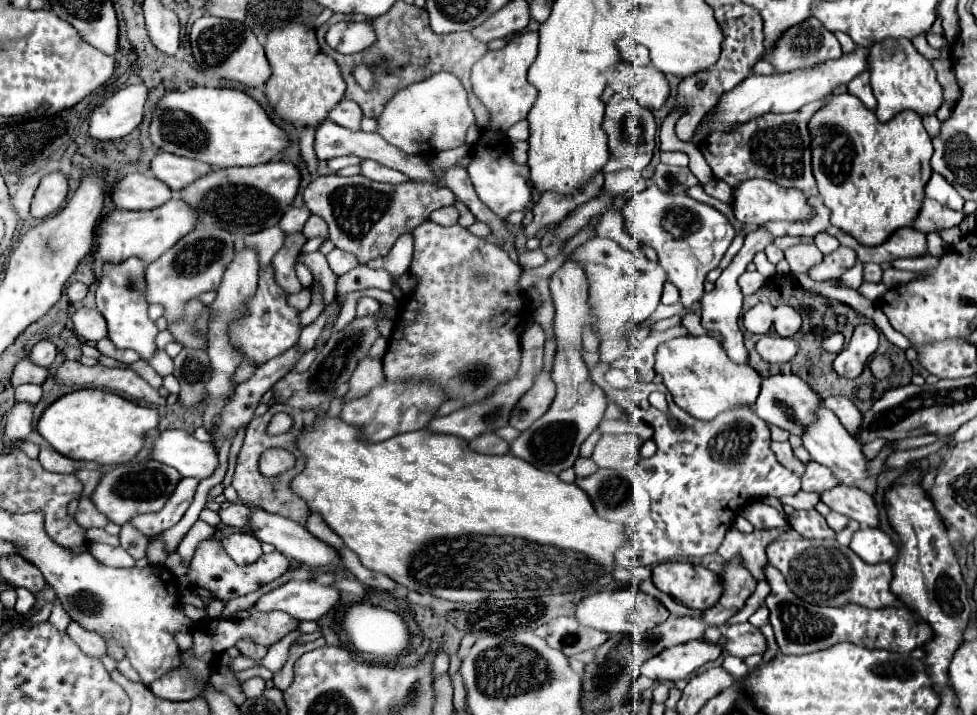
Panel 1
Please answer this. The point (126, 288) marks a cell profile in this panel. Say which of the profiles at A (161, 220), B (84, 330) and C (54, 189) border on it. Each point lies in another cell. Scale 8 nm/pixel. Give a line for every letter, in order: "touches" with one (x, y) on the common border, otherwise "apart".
A: touches (125, 260)
B: touches (104, 318)
C: apart

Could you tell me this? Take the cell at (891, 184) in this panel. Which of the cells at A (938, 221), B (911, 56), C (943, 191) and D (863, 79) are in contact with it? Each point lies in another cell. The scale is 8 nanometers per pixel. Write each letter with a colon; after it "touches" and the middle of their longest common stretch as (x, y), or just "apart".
A: touches (917, 212)
B: touches (895, 114)
C: touches (926, 183)
D: touches (860, 100)

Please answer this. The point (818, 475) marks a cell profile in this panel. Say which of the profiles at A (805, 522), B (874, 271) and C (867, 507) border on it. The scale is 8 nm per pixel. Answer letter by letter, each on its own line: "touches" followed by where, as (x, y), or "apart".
A: apart
B: apart
C: touches (828, 489)

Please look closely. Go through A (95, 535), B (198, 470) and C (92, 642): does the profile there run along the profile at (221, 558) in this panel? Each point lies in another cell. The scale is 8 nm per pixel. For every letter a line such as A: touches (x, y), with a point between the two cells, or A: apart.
A: apart
B: apart
C: apart

